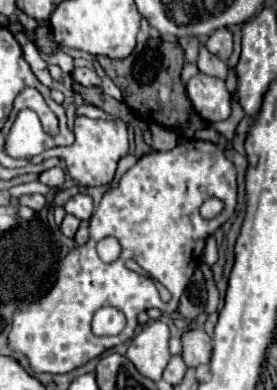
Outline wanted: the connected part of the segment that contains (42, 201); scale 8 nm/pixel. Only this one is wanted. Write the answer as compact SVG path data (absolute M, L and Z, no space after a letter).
M35 193L35 195L23 195L19 199L19 205L27 205L27 207L31 207L35 211L41 211L47 205L47 199L45 199L45 195L39 195L39 193Z

